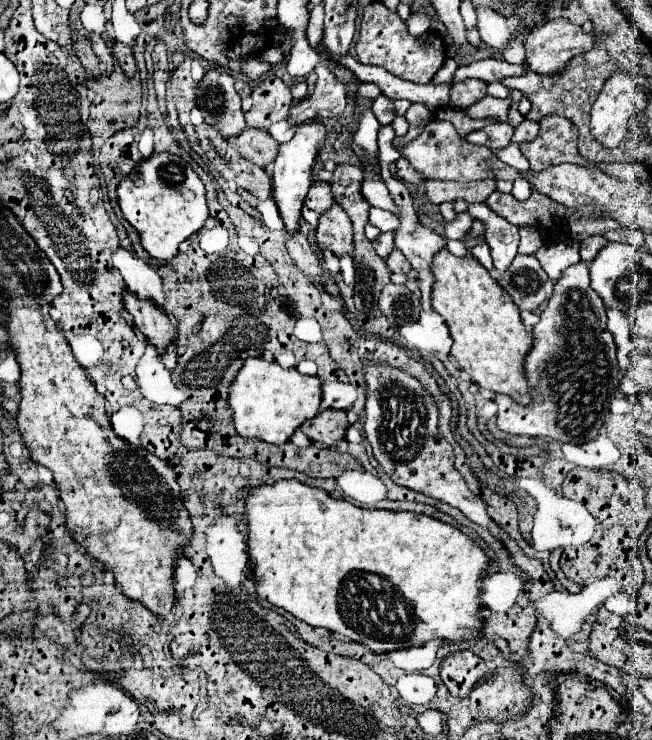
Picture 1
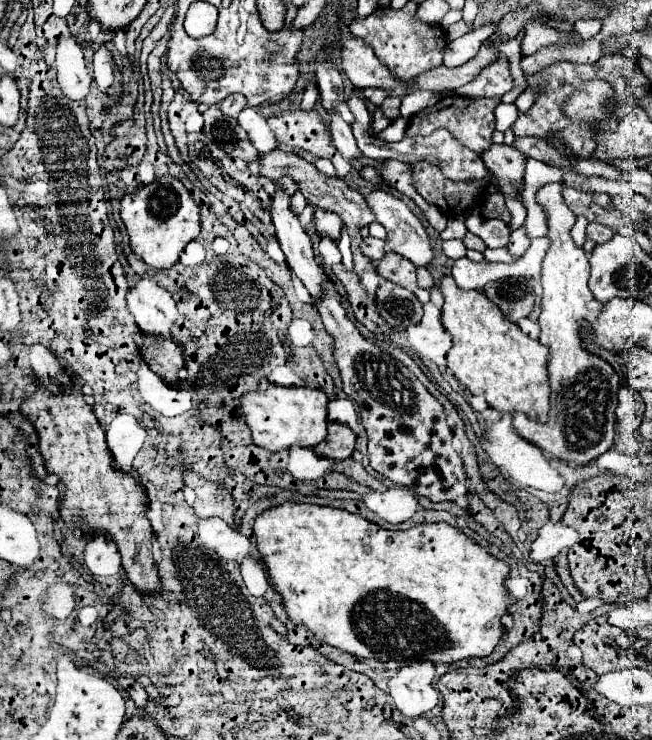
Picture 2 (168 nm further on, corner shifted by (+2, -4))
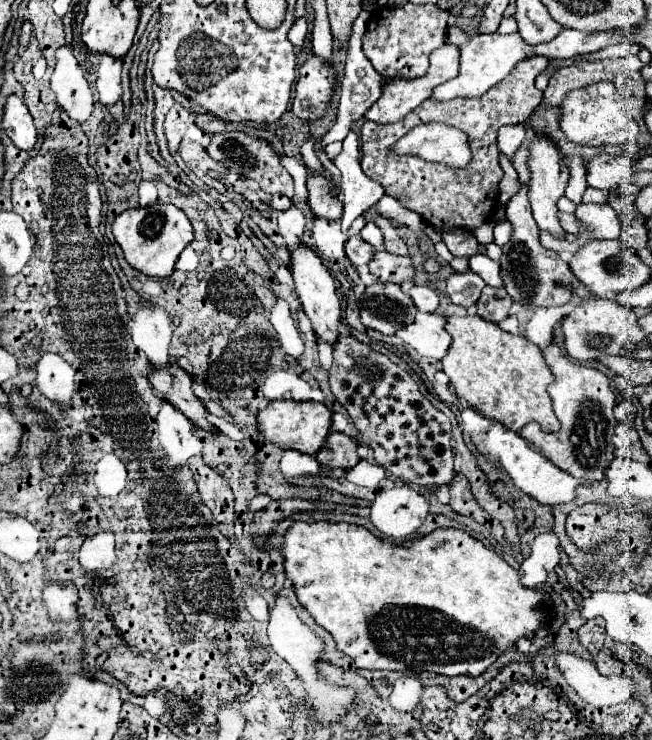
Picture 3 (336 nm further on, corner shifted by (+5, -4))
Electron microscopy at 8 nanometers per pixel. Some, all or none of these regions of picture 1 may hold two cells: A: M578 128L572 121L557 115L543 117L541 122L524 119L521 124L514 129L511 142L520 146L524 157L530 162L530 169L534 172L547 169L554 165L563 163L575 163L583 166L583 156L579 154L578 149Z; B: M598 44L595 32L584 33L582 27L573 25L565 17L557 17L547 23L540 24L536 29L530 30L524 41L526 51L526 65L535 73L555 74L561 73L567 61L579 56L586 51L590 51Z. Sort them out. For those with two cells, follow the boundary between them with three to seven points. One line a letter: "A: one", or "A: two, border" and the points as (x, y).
A: two, border (539, 122), (537, 136), (519, 145)
B: one

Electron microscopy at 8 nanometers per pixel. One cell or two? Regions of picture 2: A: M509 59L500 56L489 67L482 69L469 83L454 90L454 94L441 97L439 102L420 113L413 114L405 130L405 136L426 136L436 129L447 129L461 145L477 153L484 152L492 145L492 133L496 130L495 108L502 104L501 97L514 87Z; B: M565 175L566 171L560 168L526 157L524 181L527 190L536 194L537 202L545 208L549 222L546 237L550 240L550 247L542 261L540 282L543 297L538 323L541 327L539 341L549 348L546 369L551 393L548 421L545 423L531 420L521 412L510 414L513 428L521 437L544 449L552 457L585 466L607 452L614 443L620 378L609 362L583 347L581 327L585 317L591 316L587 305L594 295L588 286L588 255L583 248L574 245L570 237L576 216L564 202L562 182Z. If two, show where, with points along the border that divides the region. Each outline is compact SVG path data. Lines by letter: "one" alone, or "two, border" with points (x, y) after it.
A: two, border (454, 94), (467, 97), (500, 97)
B: two, border (561, 182), (548, 181), (536, 193)

